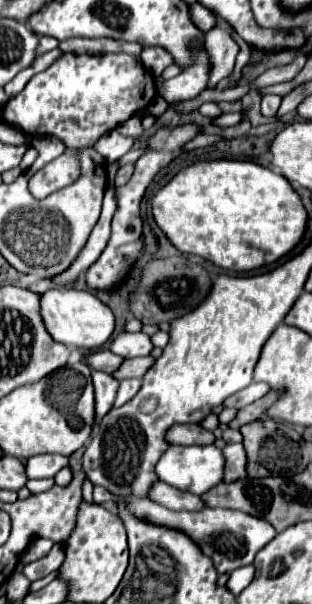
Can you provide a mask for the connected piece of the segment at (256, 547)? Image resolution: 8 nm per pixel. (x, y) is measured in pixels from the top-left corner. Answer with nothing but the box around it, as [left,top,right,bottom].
[130,499,276,573]

